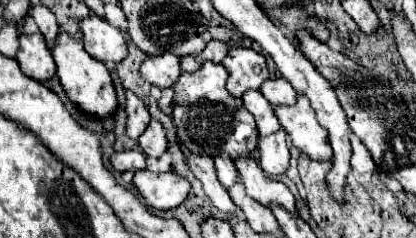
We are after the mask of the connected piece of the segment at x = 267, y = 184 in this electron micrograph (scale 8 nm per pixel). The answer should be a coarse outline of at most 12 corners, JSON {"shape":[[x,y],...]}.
{"shape":[[252,155],[234,161],[246,193],[294,213],[290,189],[268,177]]}

